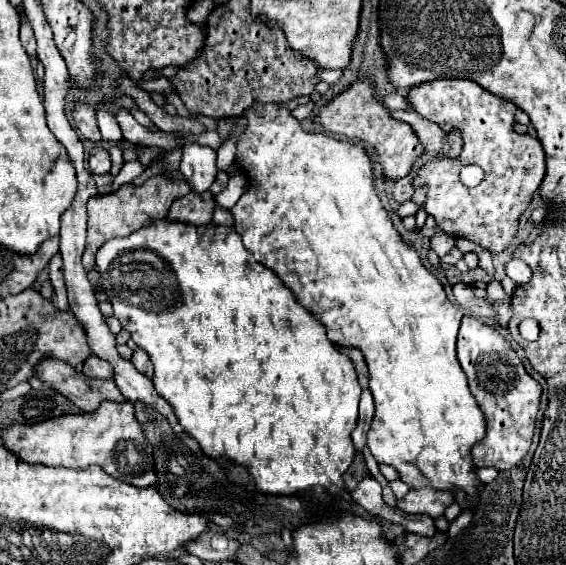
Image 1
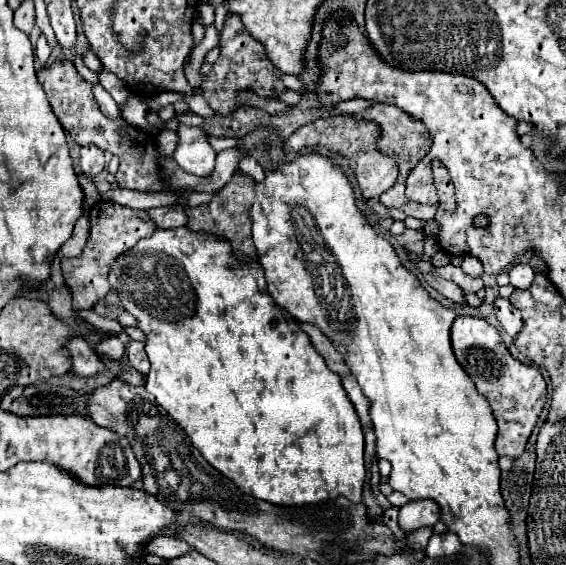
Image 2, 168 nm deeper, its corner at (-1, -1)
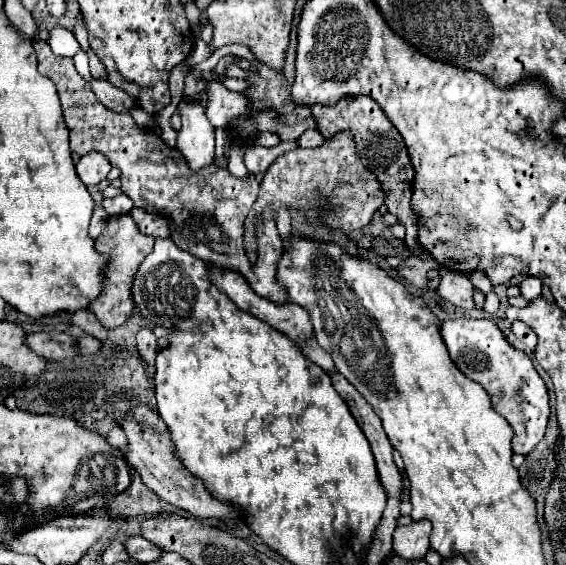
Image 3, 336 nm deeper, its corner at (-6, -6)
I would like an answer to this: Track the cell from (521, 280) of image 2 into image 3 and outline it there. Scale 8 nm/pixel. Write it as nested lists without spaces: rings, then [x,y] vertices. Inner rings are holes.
[[[523,277],[521,279],[521,283],[519,283],[519,289],[521,289],[521,297],[523,299],[535,299],[535,297],[539,297],[541,295],[541,287],[543,287],[543,283],[541,283],[541,279],[537,279],[537,277]]]

